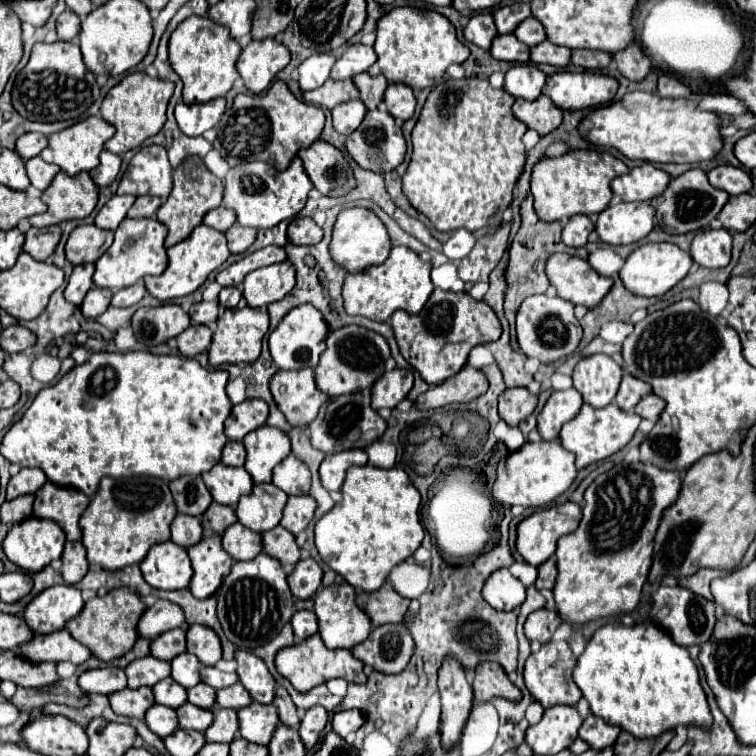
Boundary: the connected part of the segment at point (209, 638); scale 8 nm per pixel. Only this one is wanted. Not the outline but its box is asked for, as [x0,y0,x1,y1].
[188,623,222,665]

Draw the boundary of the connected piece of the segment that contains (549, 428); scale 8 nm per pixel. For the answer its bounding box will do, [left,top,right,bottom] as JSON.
[536,389,584,441]

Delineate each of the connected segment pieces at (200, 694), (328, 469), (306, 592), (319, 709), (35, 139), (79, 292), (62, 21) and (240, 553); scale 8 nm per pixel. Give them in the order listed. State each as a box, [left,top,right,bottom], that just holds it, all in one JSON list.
[[188,683,216,709],[320,451,366,491],[288,559,322,599],[298,705,328,749],[16,133,48,161],[64,263,94,305],[56,9,80,41],[222,523,262,561]]

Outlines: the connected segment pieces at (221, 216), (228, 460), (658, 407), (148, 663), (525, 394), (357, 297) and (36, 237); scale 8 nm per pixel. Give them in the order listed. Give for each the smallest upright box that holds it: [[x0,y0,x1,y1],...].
[[204,207,236,233],[222,441,246,467],[634,393,664,423],[126,657,170,689],[498,387,538,427],[342,247,434,321],[22,225,60,261]]

